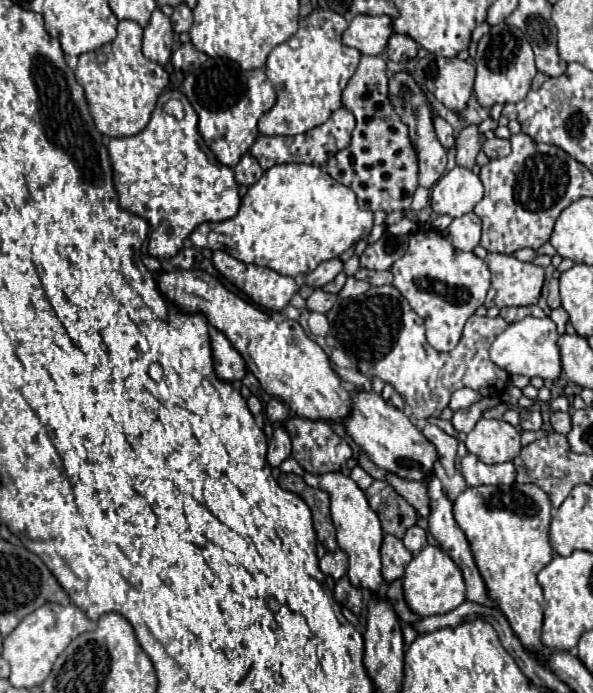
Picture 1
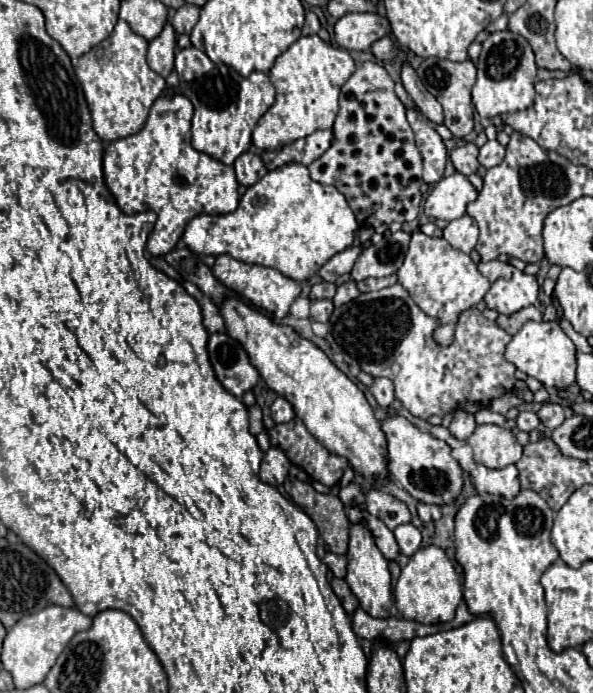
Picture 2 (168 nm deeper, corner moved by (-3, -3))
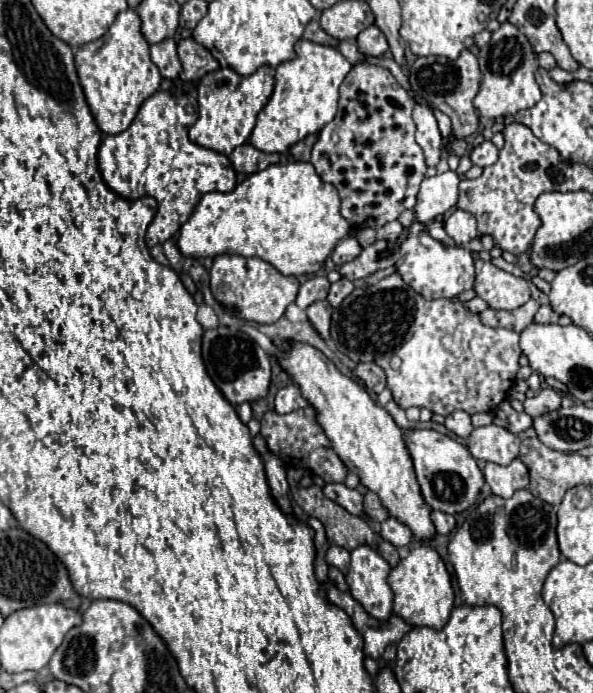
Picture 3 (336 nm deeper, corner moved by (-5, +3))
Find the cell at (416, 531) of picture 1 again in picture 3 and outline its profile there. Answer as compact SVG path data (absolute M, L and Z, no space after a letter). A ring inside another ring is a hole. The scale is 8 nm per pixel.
M396 518L384 520L380 524L380 534L388 542L392 542L396 548L398 546L408 546L412 542L412 530L406 524L402 524L400 520L396 520Z

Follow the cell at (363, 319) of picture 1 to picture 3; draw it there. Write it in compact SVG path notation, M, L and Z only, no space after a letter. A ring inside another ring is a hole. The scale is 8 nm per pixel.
M392 274L384 280L380 280L376 286L368 286L368 288L356 288L350 296L344 298L344 302L334 310L332 314L332 340L334 340L334 346L338 352L346 354L350 360L354 362L376 362L384 368L386 372L386 378L388 378L388 388L392 390L394 394L394 402L400 406L400 408L410 408L410 406L416 406L416 408L428 408L432 410L434 414L442 414L442 416L450 416L452 412L456 410L464 410L468 414L476 414L476 412L490 412L494 410L508 394L508 390L512 388L514 384L514 378L516 378L516 372L520 368L518 360L522 356L522 350L518 346L518 332L514 330L506 330L506 328L490 328L490 326L484 326L480 316L476 312L470 312L466 306L466 302L462 300L448 300L448 298L440 298L440 300L426 300L422 298L420 294L416 294L410 286L406 286L400 278L400 274ZM394 358L400 358L400 366L398 368L392 368L392 360Z

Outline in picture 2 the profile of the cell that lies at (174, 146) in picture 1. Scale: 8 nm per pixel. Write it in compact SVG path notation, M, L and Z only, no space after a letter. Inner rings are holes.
M160 96L140 132L110 142L104 150L104 182L122 212L154 210L158 216L146 244L152 256L168 254L194 216L202 212L226 214L238 208L240 196L234 168L194 150L190 144L192 112L186 96Z

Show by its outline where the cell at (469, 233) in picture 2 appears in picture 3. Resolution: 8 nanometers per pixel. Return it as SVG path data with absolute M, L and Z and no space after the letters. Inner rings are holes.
M456 210L446 222L444 222L446 234L456 242L456 244L468 244L470 240L474 240L476 234L476 220L472 218L472 214L468 214L466 210Z

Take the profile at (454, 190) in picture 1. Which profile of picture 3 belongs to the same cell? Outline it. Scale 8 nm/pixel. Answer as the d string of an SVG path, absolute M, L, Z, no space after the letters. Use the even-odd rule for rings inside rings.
M452 170L444 174L436 174L432 178L424 178L414 206L414 214L418 222L428 224L436 216L454 208L458 202L458 184L460 184L460 176Z

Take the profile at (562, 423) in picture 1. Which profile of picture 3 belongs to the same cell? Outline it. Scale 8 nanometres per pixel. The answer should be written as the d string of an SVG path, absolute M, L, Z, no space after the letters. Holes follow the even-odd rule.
M544 388L534 398L526 400L526 404L524 404L526 410L524 412L528 412L532 418L536 418L536 416L540 416L544 412L558 410L560 404L562 404L562 396L552 388Z

